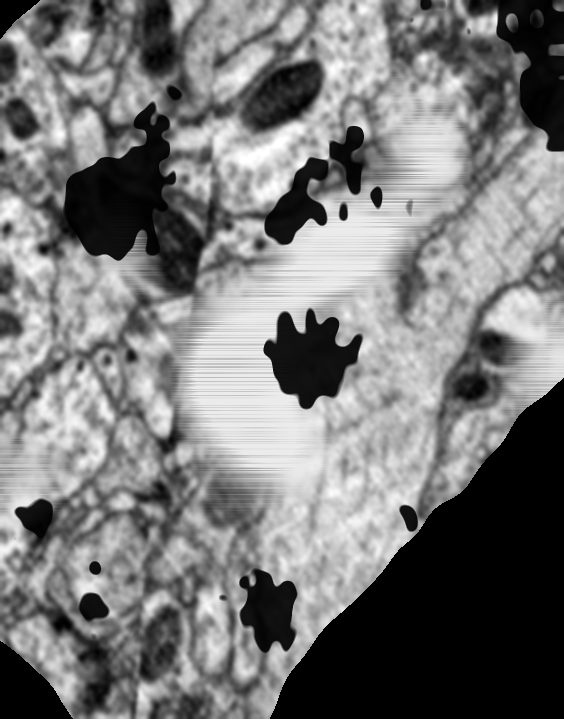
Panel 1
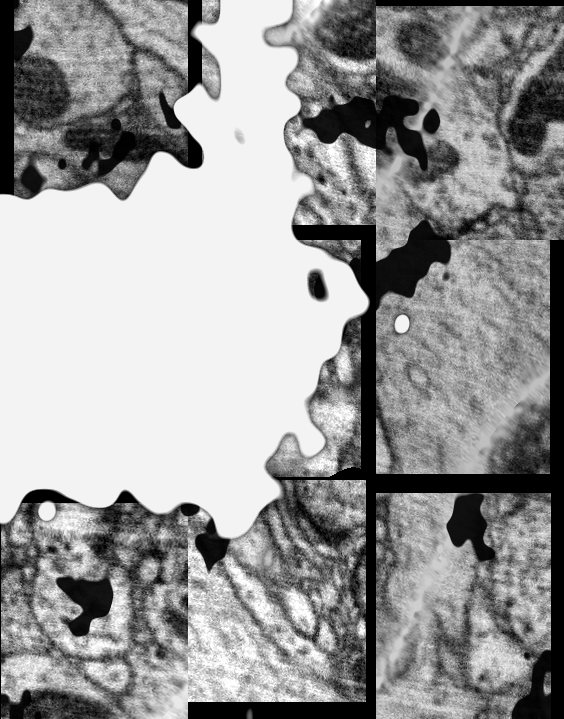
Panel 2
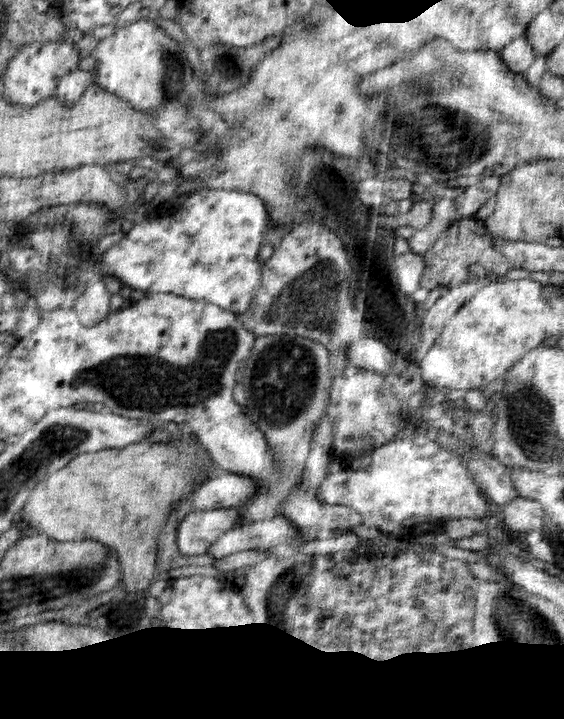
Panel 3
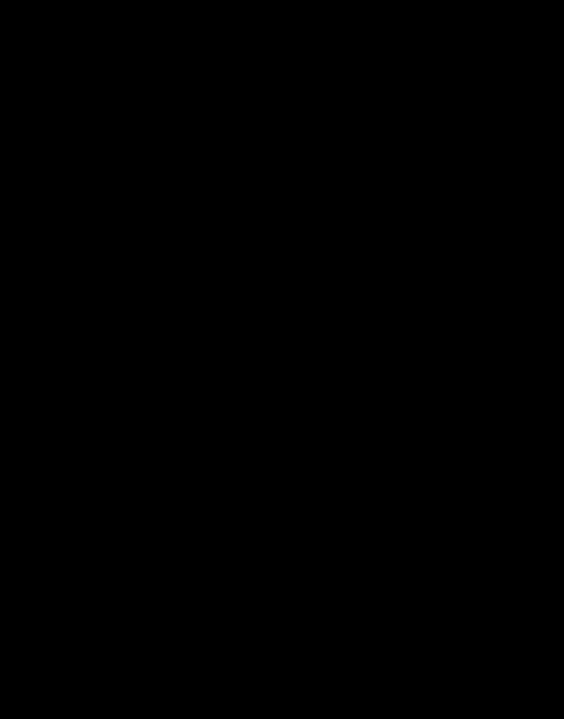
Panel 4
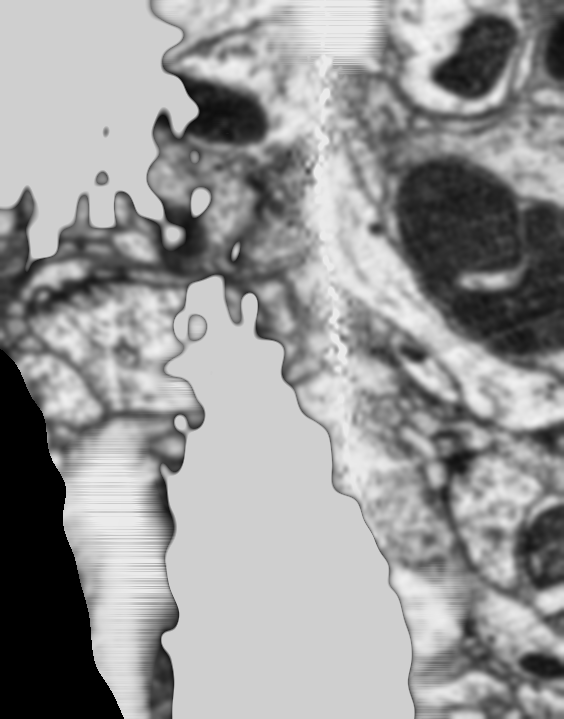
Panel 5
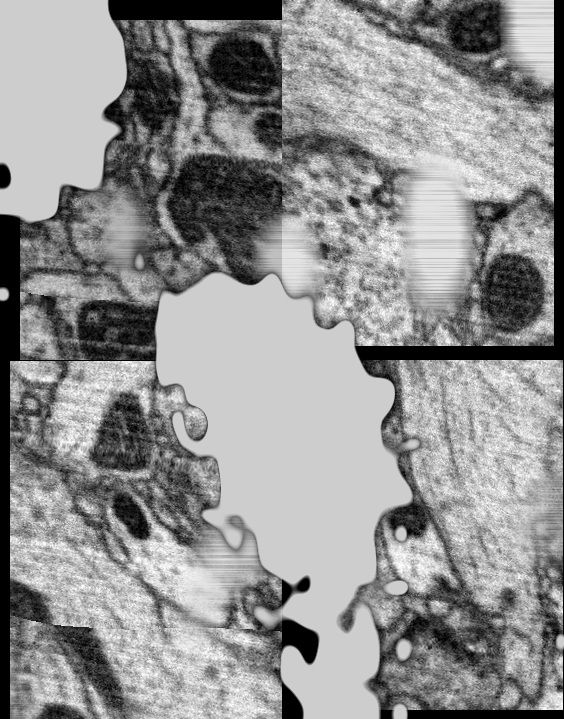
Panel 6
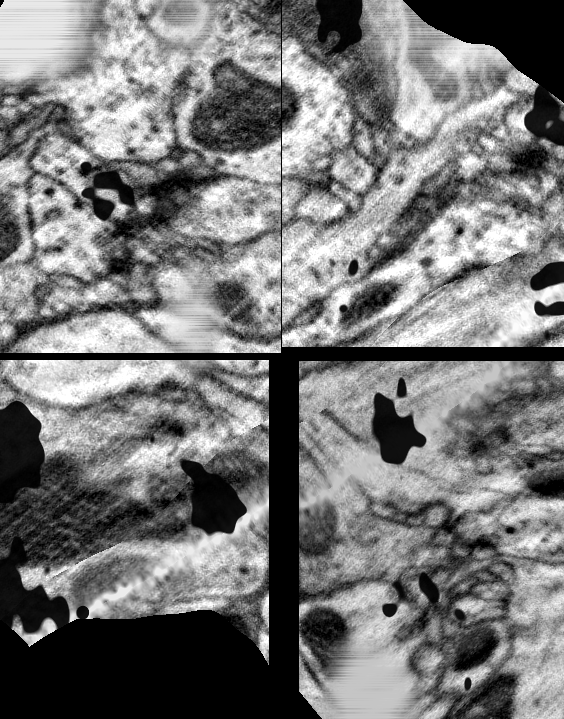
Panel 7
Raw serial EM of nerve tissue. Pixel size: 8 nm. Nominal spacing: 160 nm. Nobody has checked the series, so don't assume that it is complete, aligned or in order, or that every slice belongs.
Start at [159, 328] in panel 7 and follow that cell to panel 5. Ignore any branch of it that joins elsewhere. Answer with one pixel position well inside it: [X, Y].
[428, 374]

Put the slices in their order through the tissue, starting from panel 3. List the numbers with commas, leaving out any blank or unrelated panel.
3, 1, 2, 6, 7, 5

